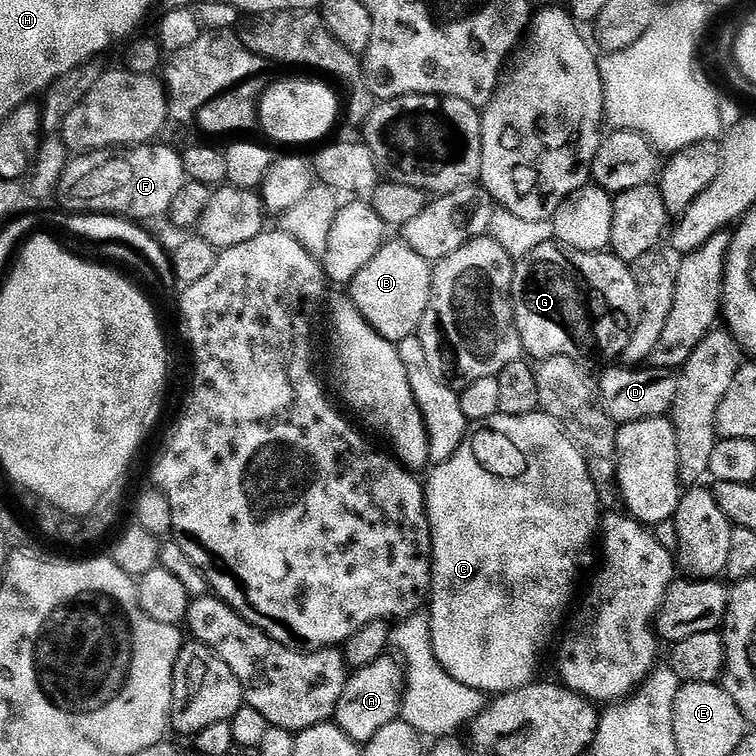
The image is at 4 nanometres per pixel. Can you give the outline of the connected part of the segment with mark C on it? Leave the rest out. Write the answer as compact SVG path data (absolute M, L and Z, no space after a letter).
M544 411L531 412L525 416L505 416L497 414L479 421L464 437L464 441L460 444L460 449L456 451L448 460L441 460L431 469L432 477L426 480L426 495L428 497L428 521L432 527L432 594L430 597L430 608L432 604L432 612L430 611L430 619L432 622L432 648L436 651L436 656L440 660L440 664L450 673L454 679L462 682L485 694L503 694L505 692L513 692L519 688L525 688L527 684L533 683L537 679L536 671L540 668L540 659L544 656L544 651L548 648L548 643L552 640L552 635L556 632L556 627L560 624L560 619L564 616L564 611L568 608L568 603L572 600L572 595L576 592L576 575L580 572L580 559L584 556L584 551L592 544L592 539L597 539L598 533L602 528L602 511L600 512L600 492L597 480L593 476L593 469L590 467L590 460L582 451L567 432L564 425L555 420L554 417L548 416Z

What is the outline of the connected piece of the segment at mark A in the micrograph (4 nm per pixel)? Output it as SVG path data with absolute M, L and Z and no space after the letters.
M385 654L351 673L342 702L336 707L334 722L351 740L367 742L378 730L382 730L382 726L398 719L403 706L404 665L399 659Z

